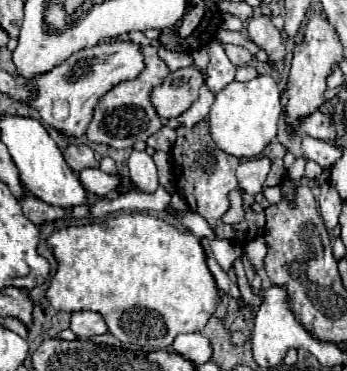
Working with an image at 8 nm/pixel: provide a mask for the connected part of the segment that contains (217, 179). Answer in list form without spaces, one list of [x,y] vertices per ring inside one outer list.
[[[197,122],[191,128],[179,126],[177,128],[177,142],[173,146],[173,164],[175,164],[175,186],[177,186],[177,194],[181,194],[185,198],[185,202],[189,204],[191,210],[195,210],[197,214],[201,214],[211,228],[215,230],[215,234],[219,238],[227,238],[227,240],[235,240],[241,244],[251,242],[253,238],[257,238],[259,234],[263,234],[265,228],[265,214],[255,214],[251,210],[251,204],[257,202],[261,208],[267,208],[269,202],[265,200],[263,194],[257,196],[245,196],[245,220],[241,224],[233,224],[227,226],[221,222],[221,216],[227,210],[227,194],[237,186],[237,178],[235,178],[235,168],[239,166],[239,158],[223,154],[223,150],[217,148],[217,144],[211,138],[209,126],[207,122]]]

